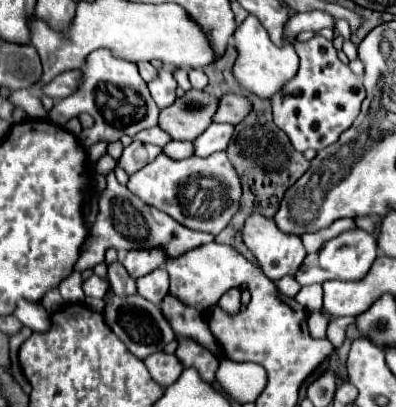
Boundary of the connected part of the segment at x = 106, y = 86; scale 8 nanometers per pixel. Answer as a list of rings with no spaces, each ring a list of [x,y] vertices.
[[[102,49],[86,57],[76,93],[54,105],[56,123],[64,123],[70,117],[76,117],[80,113],[90,113],[96,121],[94,127],[82,129],[78,137],[84,147],[90,147],[96,141],[118,141],[122,135],[134,137],[138,131],[150,129],[158,121],[158,107],[150,97],[144,79],[138,75],[136,65],[130,61],[112,57],[110,51],[102,51]]]

